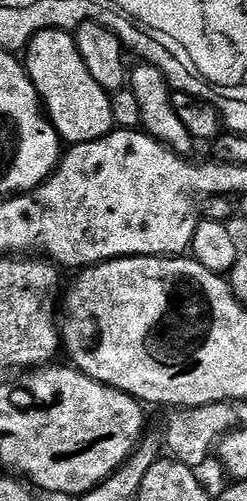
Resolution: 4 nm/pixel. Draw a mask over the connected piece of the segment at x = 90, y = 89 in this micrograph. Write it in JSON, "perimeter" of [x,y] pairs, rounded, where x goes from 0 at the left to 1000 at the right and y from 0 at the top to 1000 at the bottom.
{"perimeter":[[[178,58],[130,68],[105,100],[105,136],[154,182],[182,226],[227,255],[247,283],[279,291],[413,277],[470,250],[453,198],[364,152],[332,110],[316,110],[308,76],[271,58]]]}

